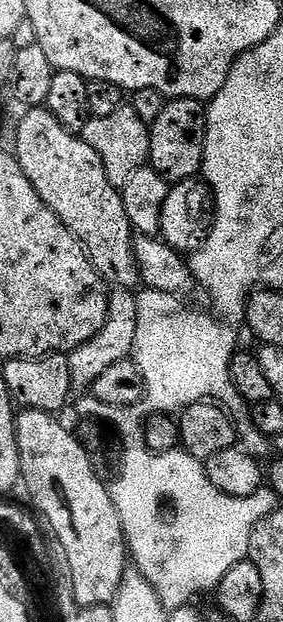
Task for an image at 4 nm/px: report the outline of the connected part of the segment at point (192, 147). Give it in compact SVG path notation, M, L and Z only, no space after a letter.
M171 99L167 101L151 128L151 158L154 171L174 185L183 179L196 178L203 169L207 108L201 99Z

